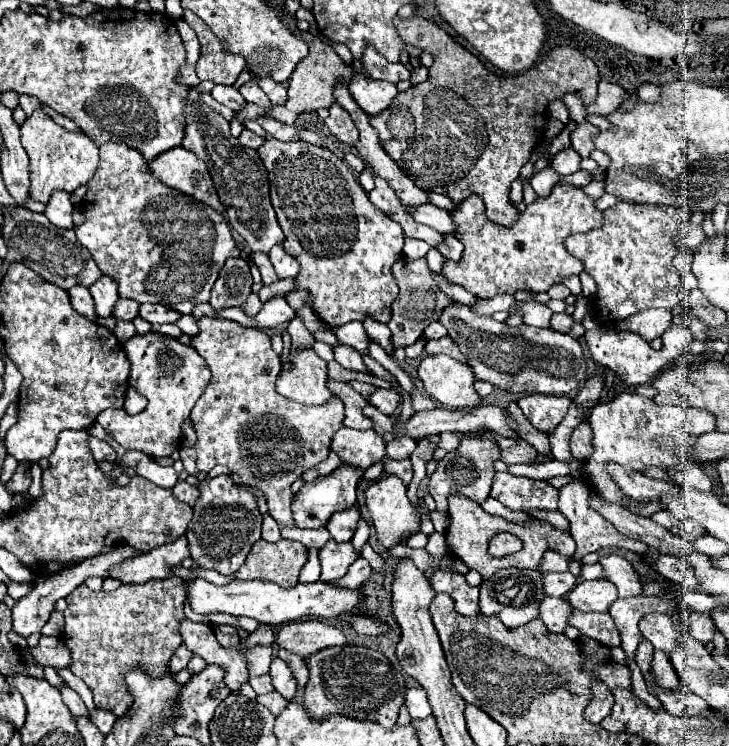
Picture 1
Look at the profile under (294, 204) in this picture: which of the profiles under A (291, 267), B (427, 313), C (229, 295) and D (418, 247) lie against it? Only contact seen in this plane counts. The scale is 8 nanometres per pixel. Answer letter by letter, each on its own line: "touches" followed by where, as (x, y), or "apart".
A: touches (293, 257)
B: touches (396, 284)
C: apart
D: touches (403, 246)

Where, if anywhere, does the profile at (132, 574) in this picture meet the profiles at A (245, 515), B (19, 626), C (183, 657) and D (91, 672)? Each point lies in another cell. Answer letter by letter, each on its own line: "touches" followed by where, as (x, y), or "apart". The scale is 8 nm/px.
A: touches (187, 545)
B: touches (120, 564)
C: apart
D: touches (148, 581)

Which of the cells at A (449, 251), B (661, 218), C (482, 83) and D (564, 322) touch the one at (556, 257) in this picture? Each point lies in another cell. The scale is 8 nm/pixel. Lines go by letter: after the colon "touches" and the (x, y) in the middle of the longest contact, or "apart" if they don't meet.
A: touches (461, 252)
B: touches (581, 232)
C: touches (485, 209)
D: apart

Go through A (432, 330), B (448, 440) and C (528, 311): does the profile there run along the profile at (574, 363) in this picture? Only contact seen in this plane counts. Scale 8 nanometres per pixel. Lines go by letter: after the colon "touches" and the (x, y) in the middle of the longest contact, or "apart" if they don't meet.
A: touches (444, 327)
B: apart
C: touches (536, 326)

